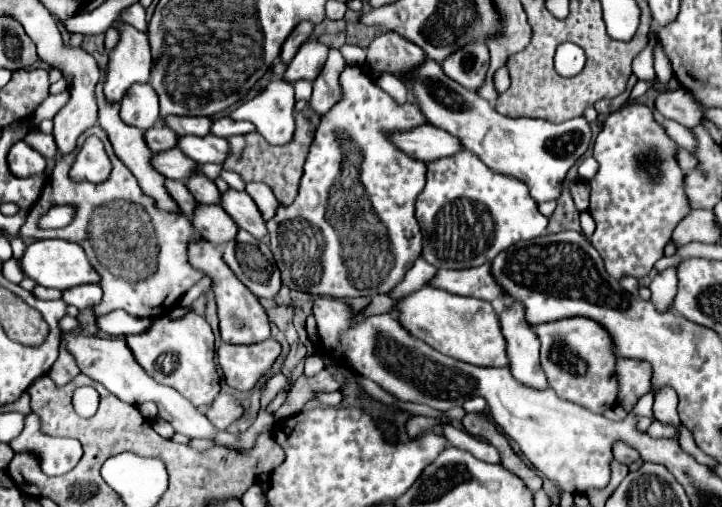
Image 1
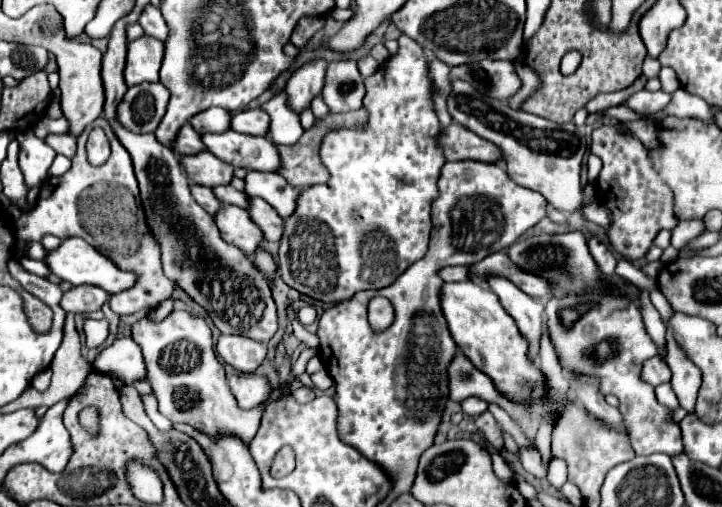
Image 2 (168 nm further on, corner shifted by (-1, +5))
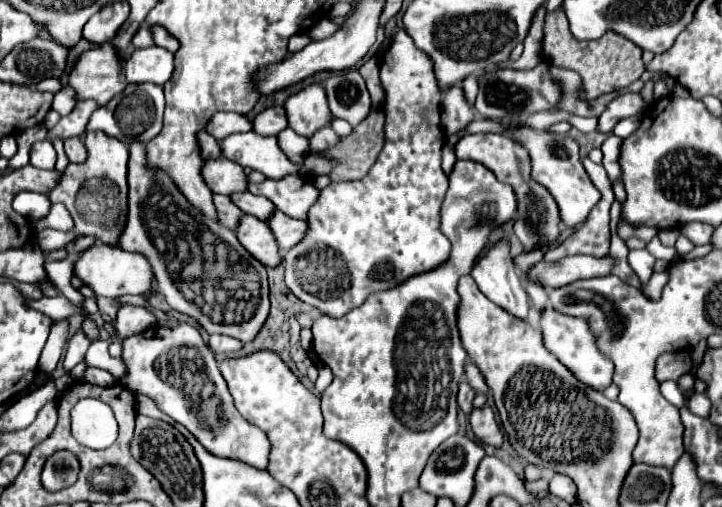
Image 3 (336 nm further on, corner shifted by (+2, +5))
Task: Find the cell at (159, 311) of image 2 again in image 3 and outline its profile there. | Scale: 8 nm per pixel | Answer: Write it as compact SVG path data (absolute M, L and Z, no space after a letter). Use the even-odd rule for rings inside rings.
M121 304L117 310L117 320L115 320L115 328L119 332L119 338L127 338L133 336L137 332L143 332L151 326L157 324L157 318L139 306L131 306L131 304Z

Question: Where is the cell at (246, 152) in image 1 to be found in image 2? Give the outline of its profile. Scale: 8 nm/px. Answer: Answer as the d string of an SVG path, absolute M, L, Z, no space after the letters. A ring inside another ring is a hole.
M354 110L354 112L344 112L344 114L328 114L326 118L320 118L316 120L316 124L310 128L310 130L304 130L300 142L296 142L294 146L276 146L276 150L280 150L280 170L276 170L276 174L284 176L288 184L292 186L300 186L300 188L308 188L308 186L314 186L314 184L324 184L328 180L328 170L322 166L320 162L320 156L318 156L318 148L320 148L320 142L326 134L326 130L334 128L334 126L356 126L356 124L362 124L368 120L368 114L366 110Z

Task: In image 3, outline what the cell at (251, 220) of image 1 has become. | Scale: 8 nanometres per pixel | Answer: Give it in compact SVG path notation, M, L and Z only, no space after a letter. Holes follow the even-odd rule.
M275 210L269 218L269 228L275 234L275 240L281 248L281 254L285 254L287 250L291 250L293 246L297 246L297 242L301 242L301 238L305 238L305 230L307 230L307 222L303 220L295 220L289 218L287 214Z

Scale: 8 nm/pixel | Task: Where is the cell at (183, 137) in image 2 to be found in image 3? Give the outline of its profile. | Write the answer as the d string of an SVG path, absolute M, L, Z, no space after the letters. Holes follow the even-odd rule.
M199 132L197 138L199 138L199 144L201 144L201 156L203 158L219 158L219 156L223 156L221 148L219 148L219 142L211 134Z

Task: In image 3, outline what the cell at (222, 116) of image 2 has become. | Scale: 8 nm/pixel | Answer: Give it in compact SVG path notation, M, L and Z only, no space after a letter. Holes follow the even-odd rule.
M217 112L211 118L211 122L207 124L207 132L217 140L227 138L229 134L249 132L249 130L253 130L251 120L243 114L237 114L237 112Z

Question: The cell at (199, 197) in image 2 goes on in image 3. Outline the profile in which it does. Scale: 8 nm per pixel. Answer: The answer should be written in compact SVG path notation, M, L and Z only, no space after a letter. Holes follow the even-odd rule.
M215 194L213 196L213 202L215 202L215 208L217 208L217 214L219 214L219 224L223 224L225 228L229 230L235 230L243 212L231 202L229 196L221 196L221 194Z

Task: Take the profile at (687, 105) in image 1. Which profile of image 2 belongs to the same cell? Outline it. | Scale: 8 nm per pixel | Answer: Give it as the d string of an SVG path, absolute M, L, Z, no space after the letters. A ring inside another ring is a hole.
M640 90L634 96L630 96L624 104L636 112L644 112L644 114L652 114L658 112L662 108L668 106L668 102L672 100L672 94L658 90L658 92L648 92L648 90Z

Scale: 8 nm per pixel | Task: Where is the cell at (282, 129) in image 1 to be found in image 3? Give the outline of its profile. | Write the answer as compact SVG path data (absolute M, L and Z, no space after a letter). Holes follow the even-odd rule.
M291 128L283 130L277 138L279 138L281 150L285 152L287 158L291 158L293 164L301 164L305 160L305 156L311 152L309 140L303 138L303 136L299 136L299 134L295 134Z

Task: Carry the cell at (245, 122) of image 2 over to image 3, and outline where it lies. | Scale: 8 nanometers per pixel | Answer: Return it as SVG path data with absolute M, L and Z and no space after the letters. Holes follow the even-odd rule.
M271 106L253 120L253 130L261 136L277 136L289 126L283 106Z

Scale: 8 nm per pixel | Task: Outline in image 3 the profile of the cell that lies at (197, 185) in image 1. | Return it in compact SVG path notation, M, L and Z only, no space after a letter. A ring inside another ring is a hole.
M239 192L239 194L233 194L231 200L237 202L237 206L245 214L251 214L263 222L267 222L269 214L273 212L273 202L269 202L269 198L265 196L253 196L251 192Z

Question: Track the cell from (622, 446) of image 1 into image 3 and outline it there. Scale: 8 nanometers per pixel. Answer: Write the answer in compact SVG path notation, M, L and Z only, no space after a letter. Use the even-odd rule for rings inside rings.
M547 306L541 312L539 318L539 326L543 332L543 342L545 348L549 348L561 364L569 366L569 370L585 384L593 386L595 390L605 390L611 384L611 376L613 376L613 362L609 358L605 358L605 354L601 354L601 350L597 348L595 336L589 328L589 322L583 318L573 318L573 316L565 316L557 310L553 310L551 306Z

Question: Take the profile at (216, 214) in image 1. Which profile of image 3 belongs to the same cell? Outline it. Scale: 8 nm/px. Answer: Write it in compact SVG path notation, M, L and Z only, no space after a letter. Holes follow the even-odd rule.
M243 216L241 224L237 226L237 238L243 244L249 254L253 254L257 260L263 262L263 266L279 266L281 254L277 240L273 238L273 232L269 230L267 222L255 218L255 216Z

